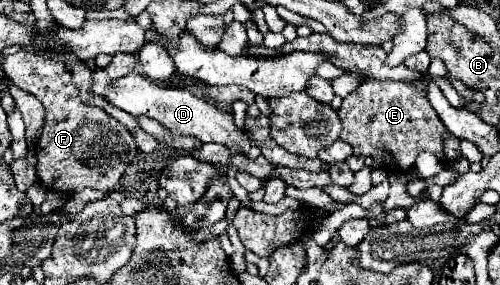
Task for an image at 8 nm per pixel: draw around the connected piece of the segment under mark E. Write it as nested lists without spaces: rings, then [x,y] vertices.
[[[366,79],[354,93],[344,97],[338,115],[342,119],[340,141],[350,143],[356,155],[386,161],[382,165],[392,171],[408,171],[422,151],[434,153],[444,167],[452,167],[460,159],[460,141],[446,133],[430,101],[426,101],[426,85]]]

